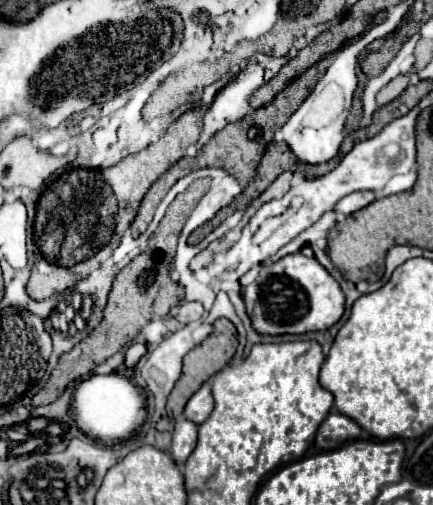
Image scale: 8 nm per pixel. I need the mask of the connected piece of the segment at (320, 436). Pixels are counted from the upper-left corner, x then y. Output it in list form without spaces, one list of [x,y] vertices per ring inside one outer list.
[[[331,412],[315,434],[315,446],[321,450],[335,450],[345,442],[359,438],[359,434],[361,434],[361,428],[357,422],[353,422],[351,418],[339,412]]]

